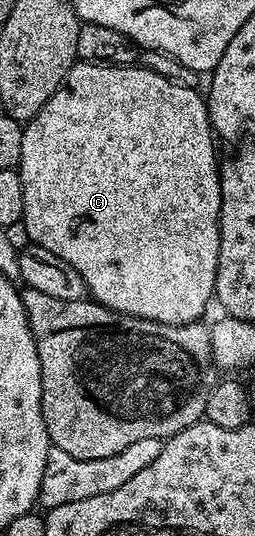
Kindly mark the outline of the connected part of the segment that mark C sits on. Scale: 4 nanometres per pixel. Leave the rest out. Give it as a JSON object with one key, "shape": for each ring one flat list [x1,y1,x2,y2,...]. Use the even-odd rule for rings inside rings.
{"shape":[[78,60,77,64,71,67,71,71,67,71,67,75,61,86,55,91,55,95,51,95,51,99,47,99,47,103,43,103,41,110,27,122,27,127,23,128,23,155,19,166,21,182,23,183,23,215,21,219,27,227,30,242,39,247,47,247,47,251,51,251,51,255,63,259,63,263,71,263,71,267,75,267,75,271,79,271,79,275,84,279,88,296,97,304,105,305,117,313,126,313,141,319,151,319,155,323,192,325,202,320,201,316,204,315,209,301,211,305,214,300,217,287,217,264,219,263,219,239,221,238,221,171,219,160,217,161,217,149,213,146,215,134,212,125,209,124,209,107,206,98,202,94,200,97,199,94,200,92,197,89,188,89,171,79,163,79,163,75,155,75,155,71,142,69,140,64,92,65,86,61]]}

